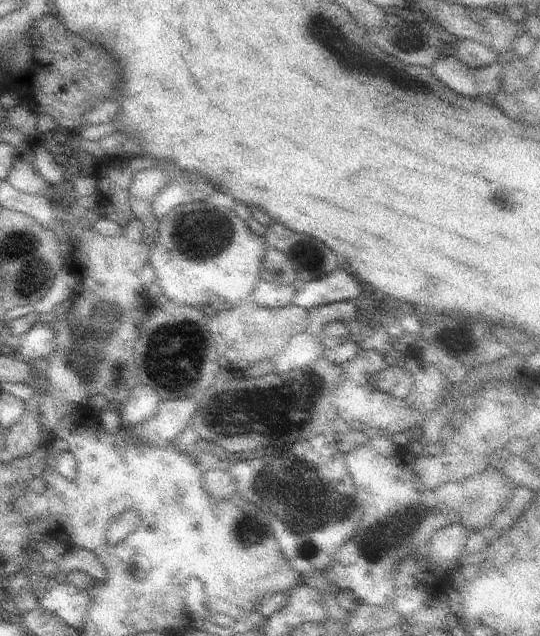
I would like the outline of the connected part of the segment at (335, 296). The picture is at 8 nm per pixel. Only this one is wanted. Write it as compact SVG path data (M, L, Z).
M336 269L334 273L325 275L322 279L307 282L305 287L296 293L294 304L310 310L332 302L356 301L362 293L360 287L364 286L364 283L358 285L358 281L352 279L348 271Z

